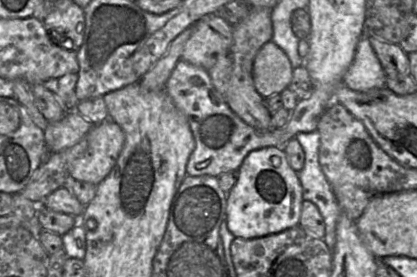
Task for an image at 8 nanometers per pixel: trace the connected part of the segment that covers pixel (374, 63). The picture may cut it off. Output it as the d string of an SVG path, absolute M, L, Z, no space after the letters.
M368 36L360 38L353 61L343 76L343 83L349 89L359 92L386 87L386 74Z

